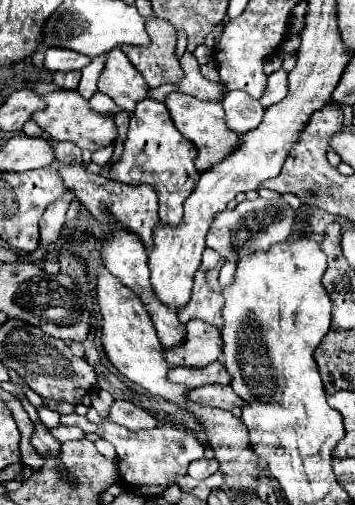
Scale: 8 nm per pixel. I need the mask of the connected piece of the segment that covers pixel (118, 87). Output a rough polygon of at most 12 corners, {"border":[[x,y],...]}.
{"border":[[122,49],[108,53],[98,79],[122,111],[134,113],[150,87]]}

